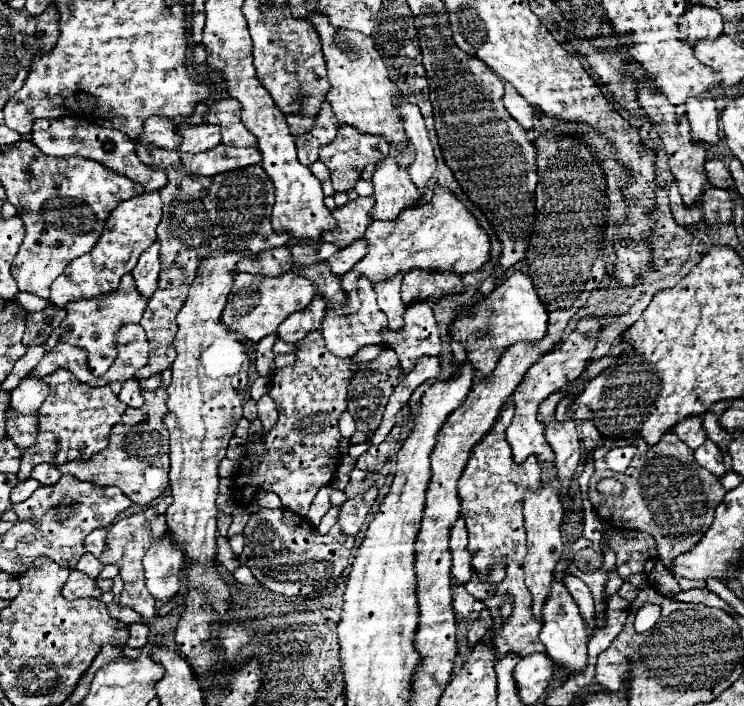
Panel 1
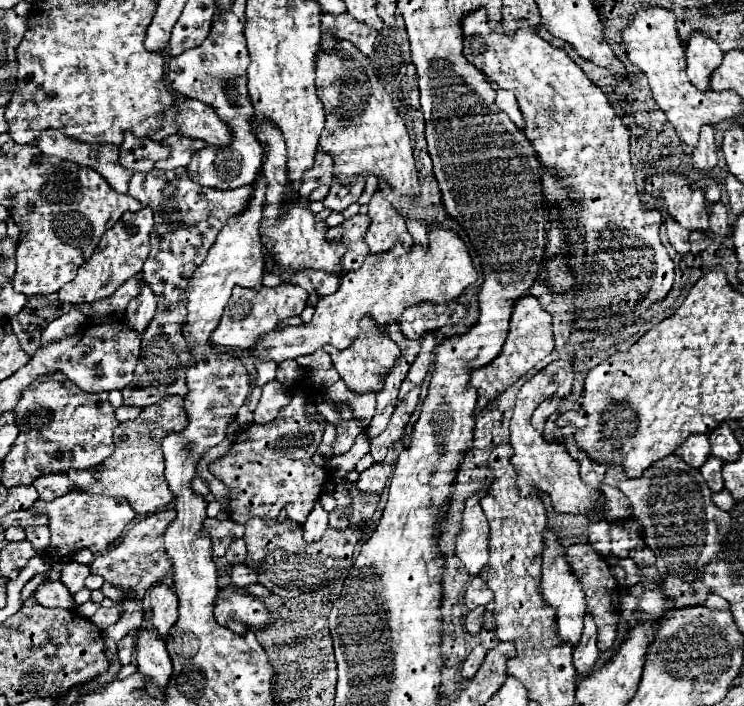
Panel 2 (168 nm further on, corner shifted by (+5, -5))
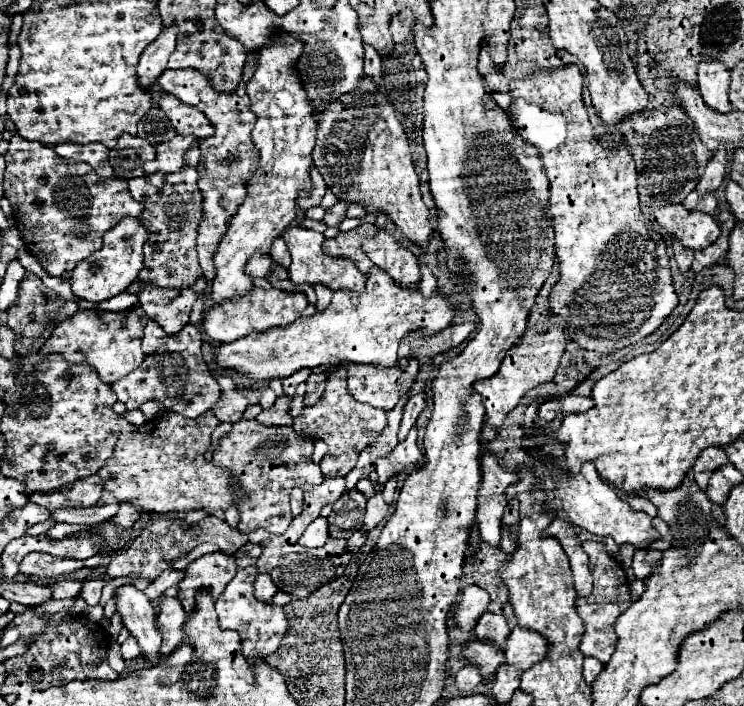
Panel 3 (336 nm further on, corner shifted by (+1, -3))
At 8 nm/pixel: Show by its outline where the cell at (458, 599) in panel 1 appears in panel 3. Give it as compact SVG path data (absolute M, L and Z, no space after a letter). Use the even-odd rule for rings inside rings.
M484 613L482 619L476 623L474 633L480 641L486 641L498 649L506 647L506 637L510 635L510 629L506 625L506 619L496 613Z

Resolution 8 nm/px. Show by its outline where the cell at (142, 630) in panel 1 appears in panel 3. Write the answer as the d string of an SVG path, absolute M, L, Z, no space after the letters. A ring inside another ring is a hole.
M128 637L124 643L122 643L122 657L128 661L128 659L136 659L140 655L140 647L138 647L138 641L134 637Z

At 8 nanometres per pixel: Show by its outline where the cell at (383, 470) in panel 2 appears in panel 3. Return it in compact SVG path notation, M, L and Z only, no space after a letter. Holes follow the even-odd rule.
M376 491L370 499L368 499L368 509L366 509L366 517L364 517L364 529L374 529L388 511L388 503L384 499L384 491Z

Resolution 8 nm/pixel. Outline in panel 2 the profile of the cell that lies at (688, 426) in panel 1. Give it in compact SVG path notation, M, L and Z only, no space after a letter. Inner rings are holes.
M692 435L690 439L686 439L686 443L682 443L682 447L678 449L678 455L694 469L700 469L706 459L710 459L712 449L708 443L706 435Z

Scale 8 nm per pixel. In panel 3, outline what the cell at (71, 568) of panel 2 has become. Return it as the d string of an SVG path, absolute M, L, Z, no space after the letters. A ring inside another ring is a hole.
M60 579L54 583L54 599L66 599L66 597L76 597L82 589L84 581L78 579Z

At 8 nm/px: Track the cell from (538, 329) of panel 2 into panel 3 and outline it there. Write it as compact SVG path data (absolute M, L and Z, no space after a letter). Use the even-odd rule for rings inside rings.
M556 325L544 333L538 333L528 327L524 331L524 335L518 339L518 345L514 345L514 349L510 349L510 353L506 353L498 373L490 379L482 379L482 381L474 383L474 389L484 399L486 423L490 423L492 427L502 425L504 417L520 403L520 399L524 397L526 391L530 391L532 387L540 385L544 381L550 381L560 363L564 347L566 347L566 335L560 325Z

